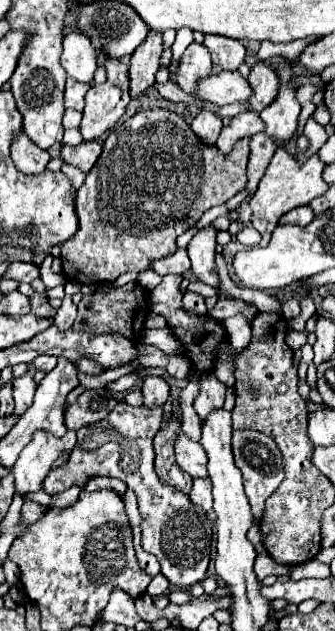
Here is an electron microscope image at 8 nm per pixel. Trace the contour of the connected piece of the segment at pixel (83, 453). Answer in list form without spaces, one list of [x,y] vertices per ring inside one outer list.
[[[118,400],[114,410],[100,422],[78,430],[78,442],[70,454],[66,466],[54,468],[42,482],[42,490],[50,496],[66,490],[68,486],[84,486],[92,476],[114,476],[126,482],[136,492],[138,508],[142,514],[142,548],[154,554],[162,566],[162,574],[172,586],[190,588],[202,582],[210,562],[212,522],[200,506],[194,506],[190,498],[172,486],[164,486],[154,472],[154,448],[152,440],[162,424],[164,408],[130,406]]]

